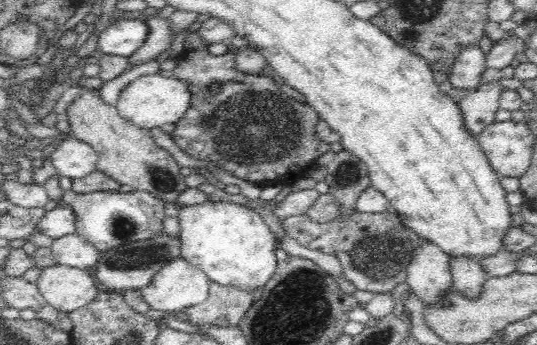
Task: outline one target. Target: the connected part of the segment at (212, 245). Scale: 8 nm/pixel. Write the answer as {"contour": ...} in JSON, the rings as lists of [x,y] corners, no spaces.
{"contour":[[[218,201],[180,207],[178,219],[181,227],[181,256],[205,272],[210,282],[251,293],[265,288],[274,278],[279,236],[269,229],[261,215],[253,209]]]}

